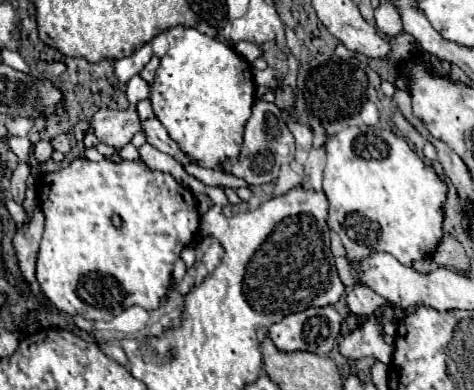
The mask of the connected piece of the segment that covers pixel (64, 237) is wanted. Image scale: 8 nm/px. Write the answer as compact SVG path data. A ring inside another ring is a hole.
M74 159L68 167L45 174L40 192L40 209L46 215L46 225L36 261L36 279L42 293L56 309L68 315L82 315L92 321L108 321L132 305L146 311L160 307L170 289L172 265L180 257L180 251L192 243L200 223L194 195L188 189L180 187L166 173L150 171L140 161L110 163L104 159L100 163L92 163L88 159ZM114 213L122 217L122 229L116 229L110 223ZM110 279L112 307L104 295L104 281Z

